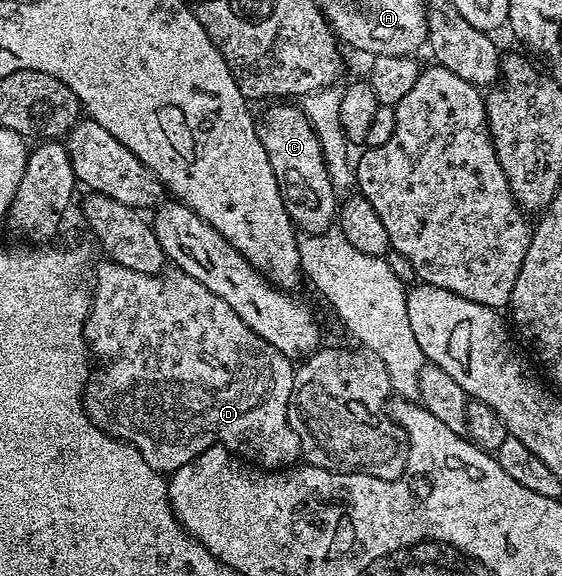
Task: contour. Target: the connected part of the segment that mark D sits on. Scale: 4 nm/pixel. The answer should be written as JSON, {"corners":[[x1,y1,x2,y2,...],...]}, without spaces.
{"corners":[[103,260,95,270,95,290,93,289,91,294,91,310,87,314,87,323,83,326,83,335,88,350,98,361,99,358,103,361,100,366,98,363,94,367,91,377,83,387,83,411,87,414,87,419,104,434,108,434,110,438,120,438,137,448,137,452,145,456,145,464,149,464,149,468,160,472,176,470,181,468,181,464,189,464,189,460,193,460,210,446,223,446,232,454,259,468,290,468,300,461,297,432,293,432,287,415,296,371,292,359,277,352,273,344,261,340,261,336,250,330,245,320,241,320,241,316,237,316,237,312,233,312,233,308,229,308,225,300,221,300,221,296,213,296,213,292,209,292,205,284,197,284,193,276,174,268,164,269,162,274,133,272,133,268]]}

